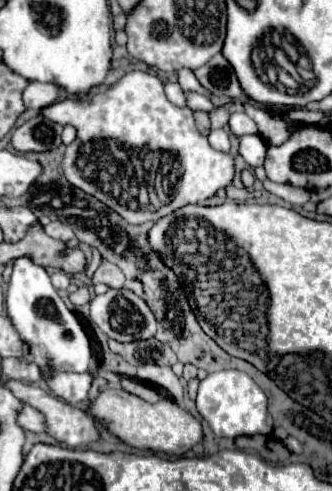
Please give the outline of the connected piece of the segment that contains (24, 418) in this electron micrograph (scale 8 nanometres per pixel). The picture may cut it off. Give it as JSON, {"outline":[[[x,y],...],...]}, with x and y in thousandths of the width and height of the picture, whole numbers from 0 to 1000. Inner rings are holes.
{"outline":[[[75,825],[75,829],[69,829],[69,837],[57,841],[51,857],[57,857],[57,866],[63,866],[69,874],[81,874],[81,878],[99,878],[99,882],[123,882],[123,878],[136,882],[136,878],[142,878],[136,845],[130,845],[123,837],[111,837],[105,829],[93,829],[93,825]]]}

